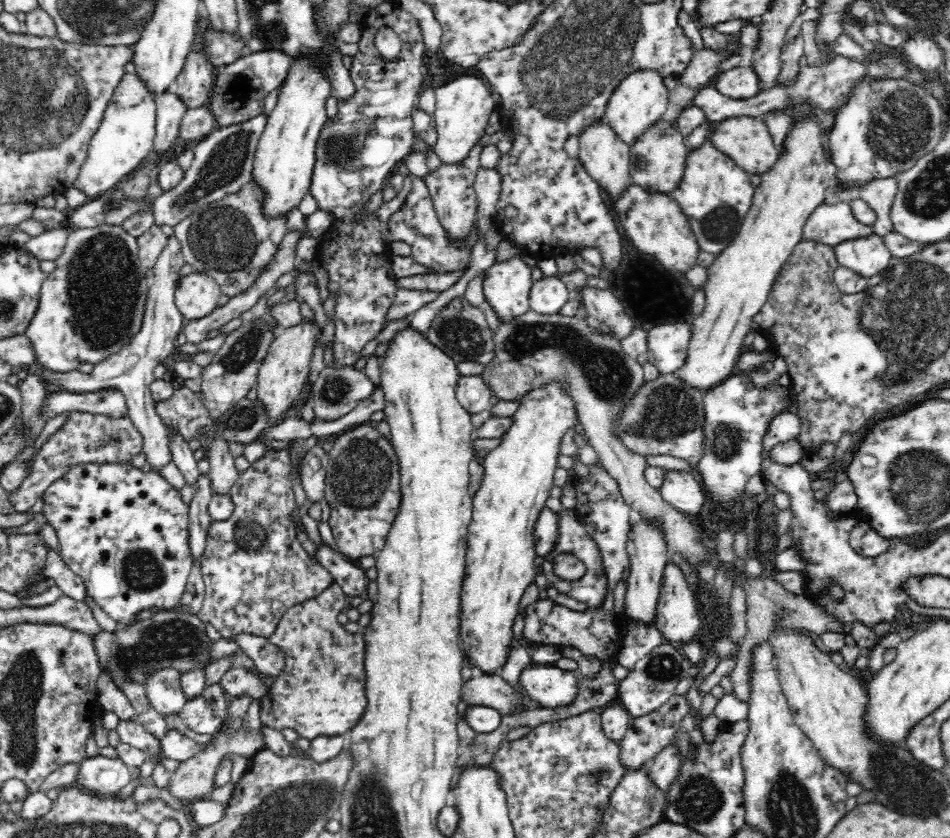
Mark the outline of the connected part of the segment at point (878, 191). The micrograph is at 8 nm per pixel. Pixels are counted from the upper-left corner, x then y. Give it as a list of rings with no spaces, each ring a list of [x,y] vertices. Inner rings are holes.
[[[876,178],[855,190],[855,197],[860,198],[876,212],[877,220],[874,222],[872,231],[878,236],[884,236],[894,232],[894,224],[890,219],[892,202],[896,196],[896,179]]]

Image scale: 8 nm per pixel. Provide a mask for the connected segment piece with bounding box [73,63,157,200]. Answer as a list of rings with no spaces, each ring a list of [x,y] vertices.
[[[129,63],[124,77],[105,108],[98,131],[87,149],[87,158],[80,168],[73,186],[84,192],[87,200],[98,198],[102,193],[119,186],[130,174],[152,156],[155,141],[156,98],[147,82],[136,71],[134,63]]]

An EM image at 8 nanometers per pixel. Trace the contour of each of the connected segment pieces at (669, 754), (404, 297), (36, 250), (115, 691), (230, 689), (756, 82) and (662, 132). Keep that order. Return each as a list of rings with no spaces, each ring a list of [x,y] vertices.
[[[671,743],[651,760],[646,774],[660,790],[667,790],[671,782],[679,777],[680,771],[681,754],[677,746]]]
[[[399,288],[396,291],[392,306],[388,308],[384,328],[391,320],[411,318],[416,310],[420,310],[428,302],[436,300],[438,295],[438,292]]]
[[[68,223],[62,224],[61,227],[45,231],[38,236],[30,237],[25,244],[31,255],[41,260],[56,260],[67,243],[70,226]]]
[[[106,672],[98,674],[96,680],[98,690],[98,702],[106,711],[112,711],[119,720],[133,720],[135,718],[135,710],[130,700],[123,694],[122,690],[112,682],[112,678]]]
[[[238,663],[232,665],[218,682],[222,691],[232,698],[248,696],[251,699],[258,699],[267,695],[269,688],[264,686],[262,676],[254,670],[246,669]]]
[[[752,66],[726,70],[716,78],[715,88],[720,94],[739,100],[752,98],[763,90],[759,74]]]
[[[664,120],[654,123],[648,130],[634,140],[629,151],[629,175],[632,184],[639,184],[651,191],[670,195],[684,174],[685,162],[690,154],[686,139],[680,134],[677,127]]]

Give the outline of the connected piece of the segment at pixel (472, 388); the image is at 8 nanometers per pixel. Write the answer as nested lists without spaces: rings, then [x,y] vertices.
[[[478,375],[461,376],[456,383],[455,395],[468,414],[473,415],[490,409],[490,398],[494,394],[481,375]]]

